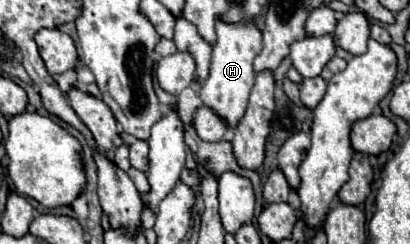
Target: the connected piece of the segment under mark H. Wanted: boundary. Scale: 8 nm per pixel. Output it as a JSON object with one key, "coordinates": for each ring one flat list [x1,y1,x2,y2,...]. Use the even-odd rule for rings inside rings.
{"coordinates":[[219,21,215,29,217,29,217,41,213,45,211,69,207,81,199,91,199,97,205,107,209,107,231,129,235,129,241,117,245,115,249,93,255,83,253,59,261,51,261,31,257,29,255,23,225,23,225,21]]}

